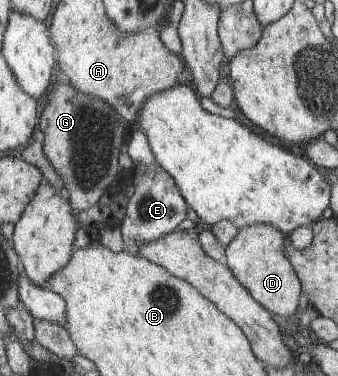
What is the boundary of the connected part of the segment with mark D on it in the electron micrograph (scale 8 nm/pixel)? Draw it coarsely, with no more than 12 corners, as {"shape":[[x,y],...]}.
{"shape":[[274,225],[240,230],[227,265],[270,312],[299,309],[302,280]]}

